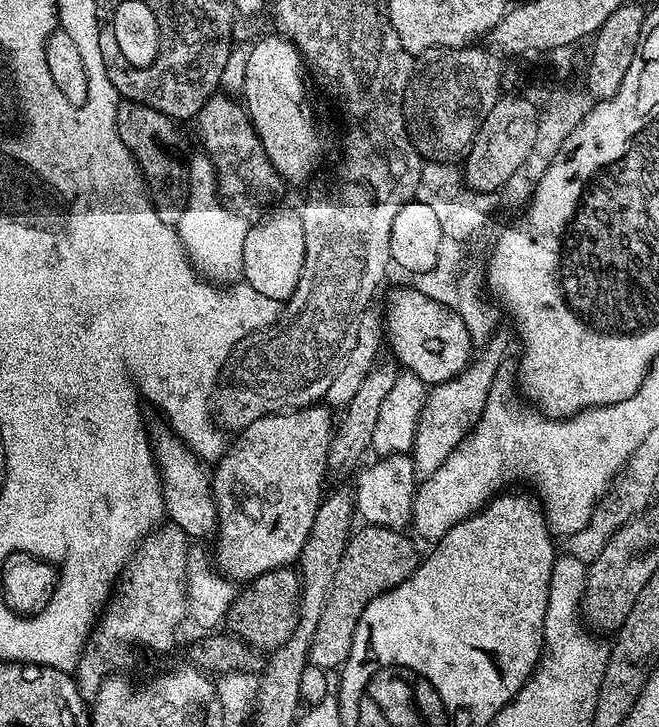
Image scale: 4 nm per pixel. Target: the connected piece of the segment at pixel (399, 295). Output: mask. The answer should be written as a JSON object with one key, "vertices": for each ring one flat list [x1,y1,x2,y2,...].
{"vertices":[[413,286,400,288,388,300,388,316,386,312,386,344,392,347,395,359,409,372,413,372,426,386,444,383,459,375,474,355,474,347,462,319,446,305,429,300]]}

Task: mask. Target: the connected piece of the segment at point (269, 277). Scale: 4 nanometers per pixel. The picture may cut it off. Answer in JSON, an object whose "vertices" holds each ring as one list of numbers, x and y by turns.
{"vertices":[[275,208,263,213,264,220,248,225,246,242,242,245,242,276,250,286,254,286,254,290,258,290,258,294,287,302,298,286,300,267,304,265,306,242,300,212]]}

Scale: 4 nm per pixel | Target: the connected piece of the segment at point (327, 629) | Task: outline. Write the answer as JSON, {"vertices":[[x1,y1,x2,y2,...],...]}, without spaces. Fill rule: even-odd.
{"vertices":[[377,524,360,526,353,531,342,554,342,562,338,562,334,570,334,582,330,582,330,594,326,594,322,618,318,618,318,627,310,638,309,665,325,670,343,668,350,646,354,646,354,630,358,626,358,618,362,618,362,610,366,610,374,598,397,588,416,573,422,556,412,545,413,537,404,534,394,528,379,528]]}

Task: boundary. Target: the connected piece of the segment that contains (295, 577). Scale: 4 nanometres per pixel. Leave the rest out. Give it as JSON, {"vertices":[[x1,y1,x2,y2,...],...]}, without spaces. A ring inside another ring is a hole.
{"vertices":[[295,567,275,568,256,576,247,586,237,591,236,600,226,613,227,631,253,650,271,653,272,649,286,642,294,632,299,616,299,599,300,573]]}

